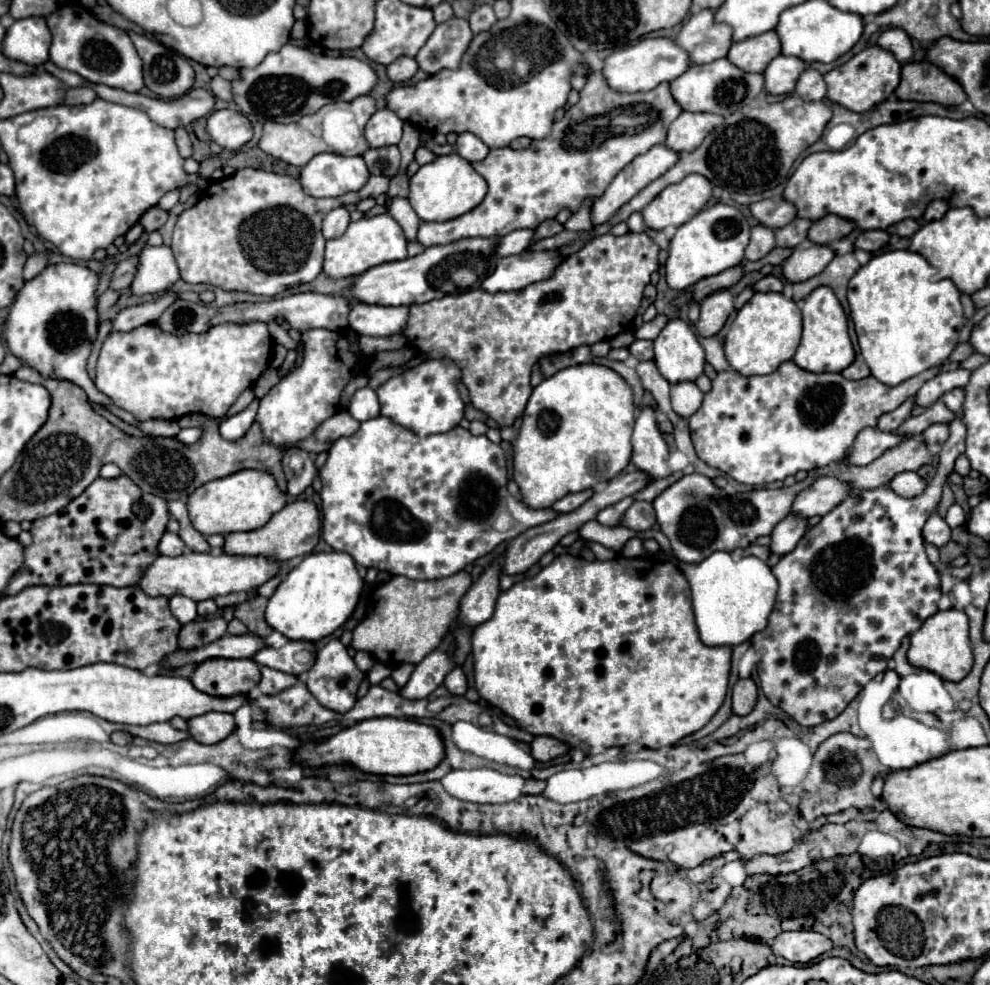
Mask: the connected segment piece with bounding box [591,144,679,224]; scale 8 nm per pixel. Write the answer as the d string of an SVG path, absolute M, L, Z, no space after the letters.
M659 144L659 146L653 146L647 154L641 154L637 156L633 162L629 162L615 178L613 182L607 186L605 194L601 198L597 198L597 202L593 204L593 210L591 210L591 220L593 224L603 224L607 222L625 202L629 202L639 190L643 190L647 184L651 184L653 180L657 180L661 174L665 174L669 168L673 168L679 160L679 154L675 150L669 150L665 144Z

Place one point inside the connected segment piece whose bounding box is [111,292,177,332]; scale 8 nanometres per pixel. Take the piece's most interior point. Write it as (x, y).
(130, 318)

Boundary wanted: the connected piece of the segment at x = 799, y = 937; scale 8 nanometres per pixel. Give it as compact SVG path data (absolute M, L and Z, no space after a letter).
M801 930L801 932L781 932L773 942L771 950L775 956L783 956L795 964L809 964L817 960L821 954L829 952L833 942L821 936L815 930Z

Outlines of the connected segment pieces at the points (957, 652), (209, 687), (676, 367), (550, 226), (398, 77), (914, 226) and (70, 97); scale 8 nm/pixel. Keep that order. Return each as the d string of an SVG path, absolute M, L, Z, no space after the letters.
M945 610L929 616L921 630L911 634L911 646L907 650L907 660L915 668L923 668L929 672L935 672L943 680L949 682L961 682L971 666L973 666L973 654L971 654L971 642L969 642L969 622L967 614L963 610Z
M251 658L205 660L195 668L191 676L191 682L197 690L219 698L247 694L253 686L259 684L259 680L261 680L259 666Z
M681 318L669 320L655 338L655 364L667 382L695 380L703 372L705 352L689 324Z
M549 220L549 222L543 222L537 230L535 230L535 234L533 234L533 240L543 240L543 238L551 238L551 236L555 236L555 234L559 234L563 230L563 226L559 224L559 222L555 222L555 220Z
M401 56L397 58L393 64L387 66L387 74L393 82L405 82L409 80L415 72L419 70L419 64L415 58L409 58L409 56Z
M901 220L901 222L897 222L889 228L889 232L897 234L897 236L903 236L903 238L911 238L917 230L919 230L917 220Z
M77 86L77 88L71 88L69 94L65 96L65 104L67 106L77 106L77 104L91 104L97 96L97 92L91 88L91 86Z

